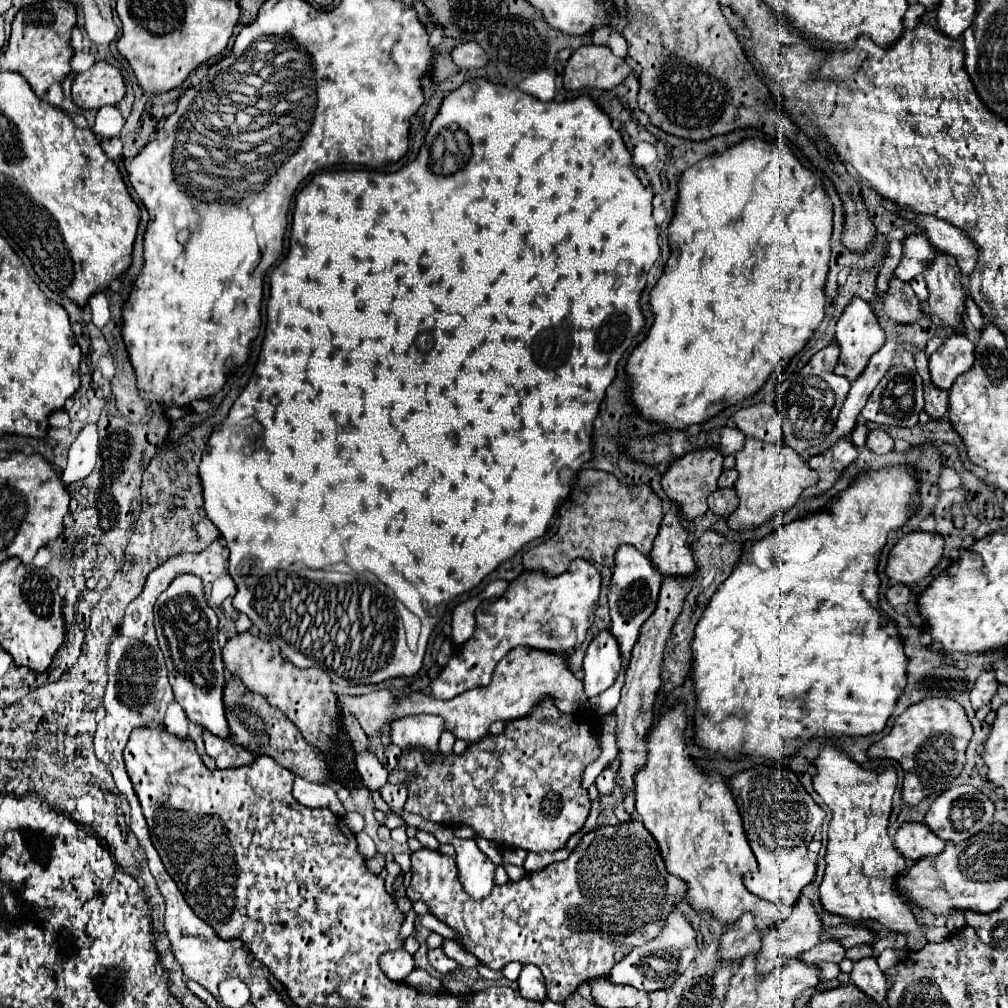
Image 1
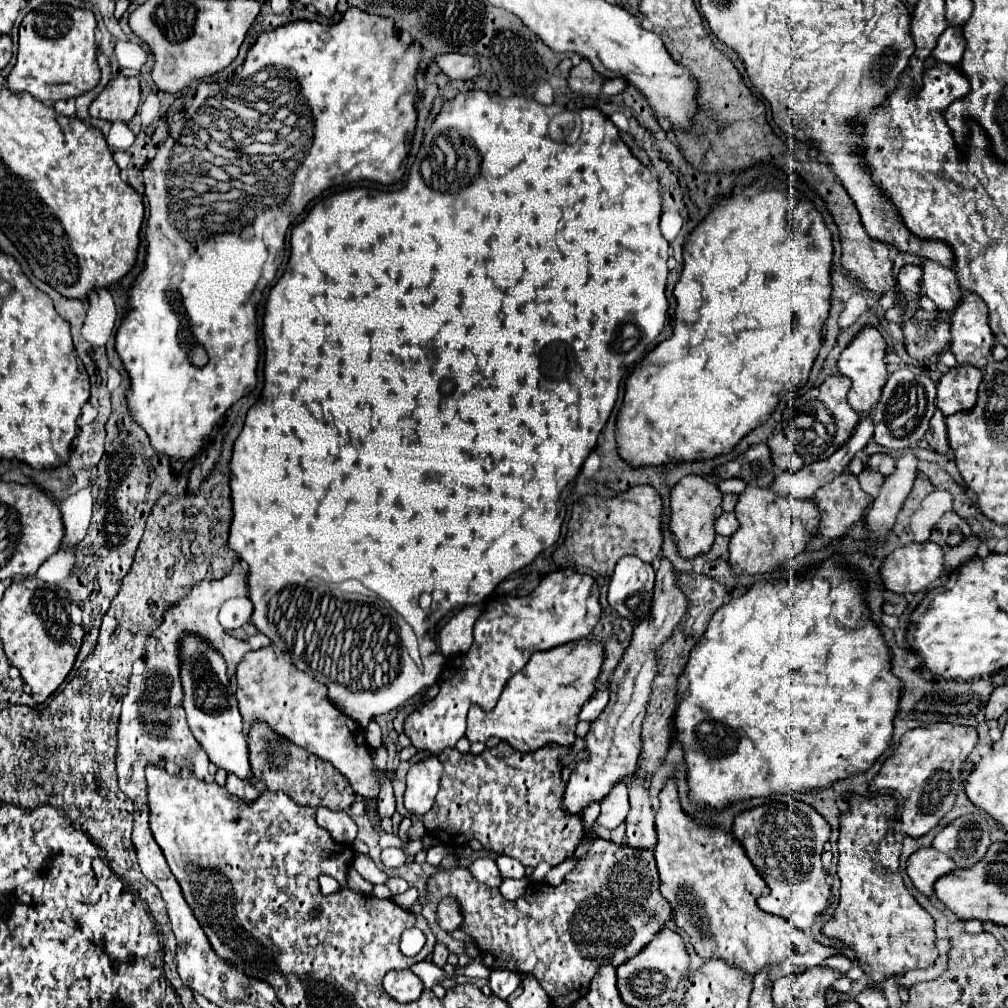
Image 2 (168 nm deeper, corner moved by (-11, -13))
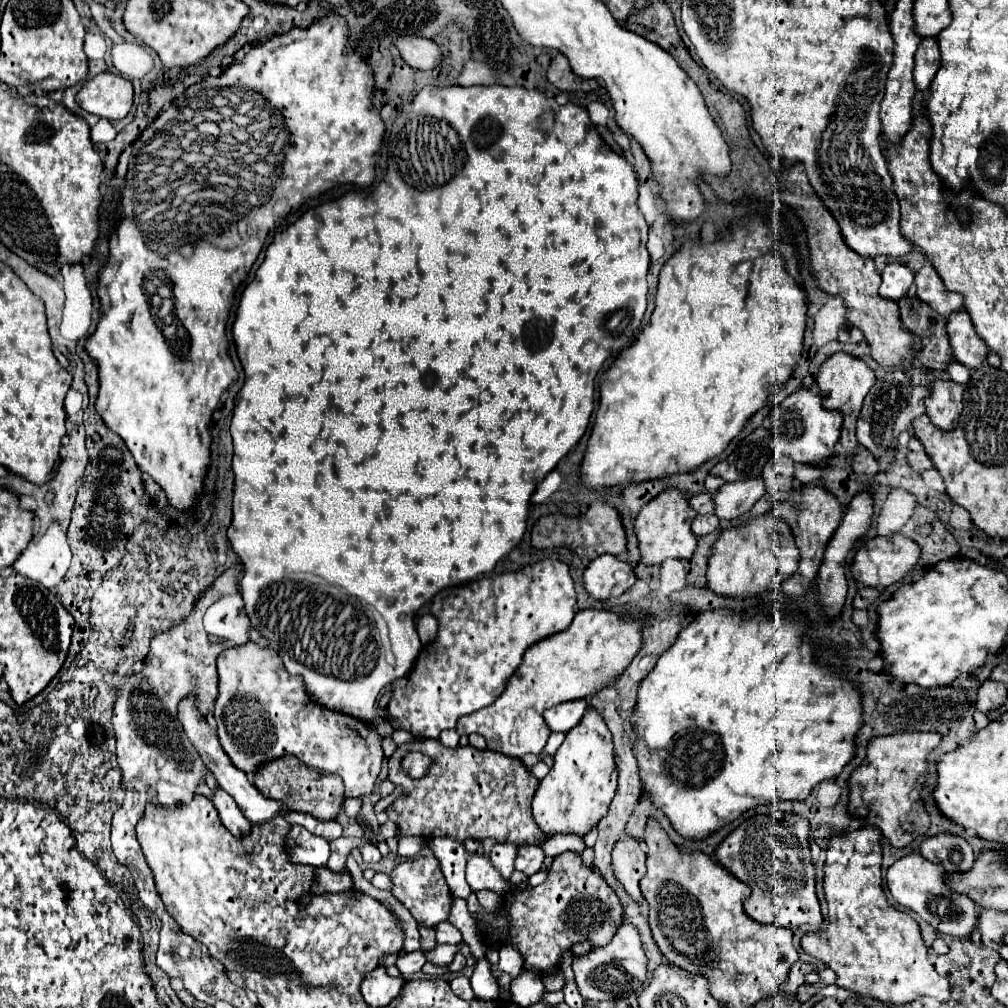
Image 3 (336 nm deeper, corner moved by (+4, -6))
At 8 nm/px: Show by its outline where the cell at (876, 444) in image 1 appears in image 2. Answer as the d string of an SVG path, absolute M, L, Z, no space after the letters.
M879 452L879 454L873 454L873 456L869 458L867 466L873 468L873 470L877 470L877 472L881 472L883 476L889 476L889 474L893 474L893 470L895 470L895 458L889 456L889 454Z

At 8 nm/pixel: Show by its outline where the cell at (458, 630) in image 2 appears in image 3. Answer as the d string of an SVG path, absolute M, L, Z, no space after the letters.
M430 613L418 617L418 621L416 621L416 631L418 631L418 637L420 637L422 645L424 645L424 643L430 643L430 641L434 639L434 635L436 635L436 619L432 619Z

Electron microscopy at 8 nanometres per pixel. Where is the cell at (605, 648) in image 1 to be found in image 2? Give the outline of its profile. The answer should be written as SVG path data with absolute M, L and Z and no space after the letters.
M609 688L595 692L589 698L589 702L583 706L583 710L579 714L579 720L595 720L603 712L603 708L607 706L607 702L609 702Z

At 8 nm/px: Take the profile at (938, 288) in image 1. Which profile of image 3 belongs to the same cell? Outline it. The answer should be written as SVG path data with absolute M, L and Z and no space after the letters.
M958 311L956 315L948 317L948 337L956 361L968 369L978 369L990 353L988 345L976 335L966 311Z

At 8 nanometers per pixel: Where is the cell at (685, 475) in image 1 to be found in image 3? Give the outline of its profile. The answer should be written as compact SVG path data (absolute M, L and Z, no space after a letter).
M668 489L654 497L646 507L642 507L634 521L634 531L638 537L638 549L640 549L640 561L644 565L660 565L662 561L674 557L674 559L688 559L696 549L696 535L692 535L690 523L696 517L696 511L688 505L688 499L676 491Z

